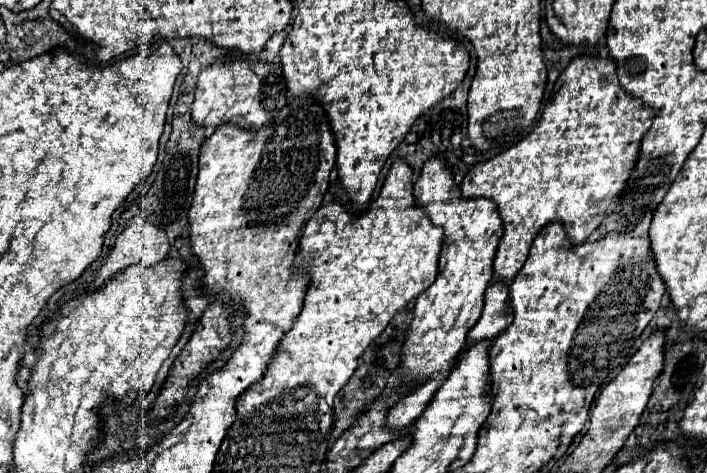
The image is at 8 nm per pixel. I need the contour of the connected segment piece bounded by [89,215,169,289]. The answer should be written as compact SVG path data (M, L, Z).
M139 215L117 237L113 251L109 253L107 261L103 263L101 271L97 273L97 277L89 285L89 289L97 289L101 283L109 281L119 271L125 271L129 265L143 261L145 267L151 267L151 265L163 261L167 255L169 255L167 235L163 235L163 231L159 231L155 225L147 223Z

